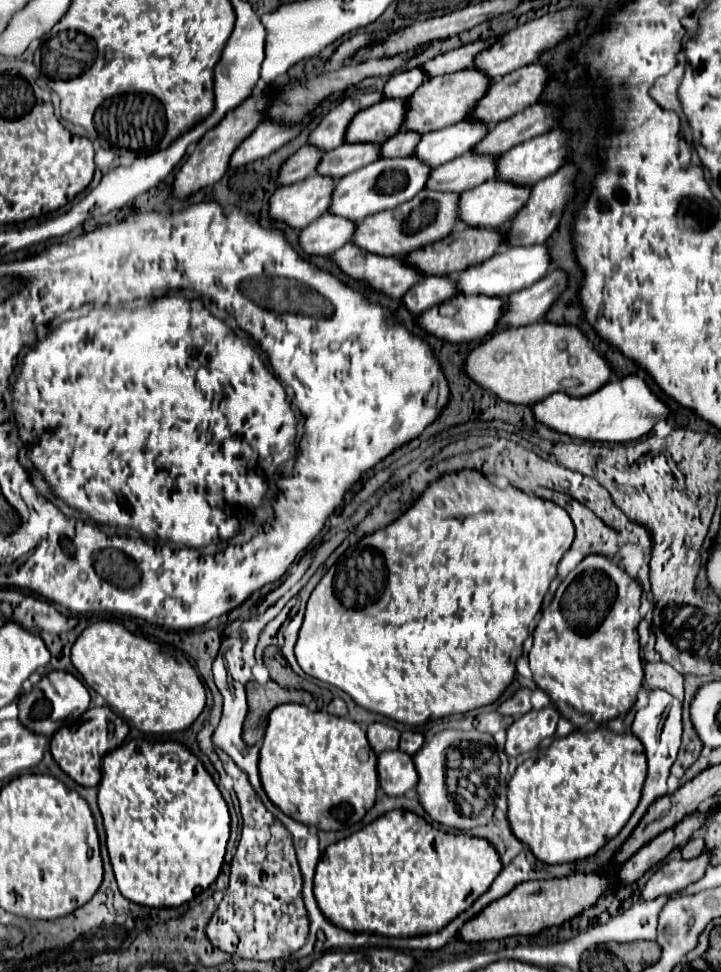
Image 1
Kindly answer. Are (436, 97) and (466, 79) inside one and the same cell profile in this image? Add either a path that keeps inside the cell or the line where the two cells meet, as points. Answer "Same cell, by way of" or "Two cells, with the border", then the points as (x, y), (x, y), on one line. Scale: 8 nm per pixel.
Same cell, by way of (451, 89)

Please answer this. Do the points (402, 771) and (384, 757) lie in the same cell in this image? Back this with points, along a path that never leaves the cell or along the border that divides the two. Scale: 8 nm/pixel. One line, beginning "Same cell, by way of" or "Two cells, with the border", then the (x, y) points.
Same cell, by way of (397, 762)

